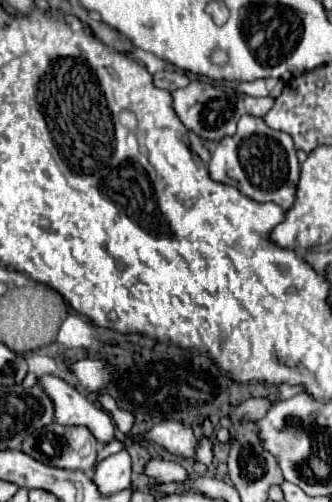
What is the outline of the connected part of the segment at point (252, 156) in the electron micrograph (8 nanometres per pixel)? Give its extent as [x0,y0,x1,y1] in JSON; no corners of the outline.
[208,115,300,209]

